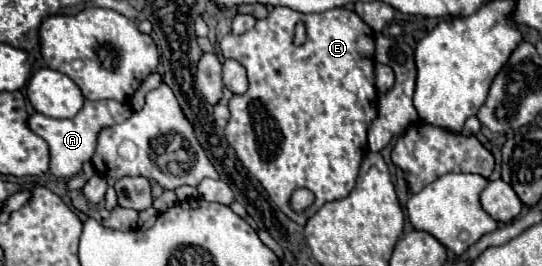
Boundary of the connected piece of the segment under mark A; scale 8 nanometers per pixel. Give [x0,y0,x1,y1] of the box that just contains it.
[29,100,133,178]

